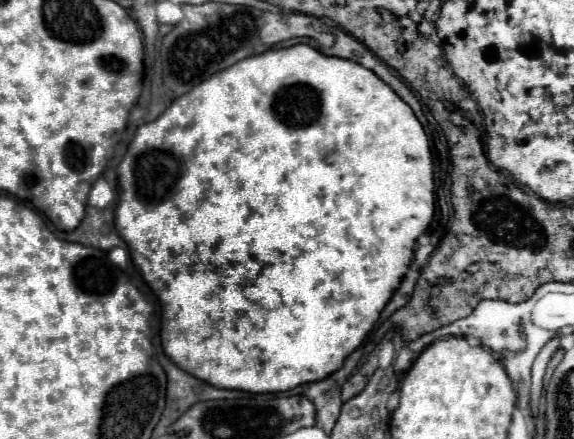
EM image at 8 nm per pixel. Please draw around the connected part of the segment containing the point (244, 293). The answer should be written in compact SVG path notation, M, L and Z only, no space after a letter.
M293 45L247 57L195 85L189 93L177 97L155 121L137 129L117 173L119 203L115 229L127 243L133 265L161 301L163 351L179 369L217 389L279 393L335 373L345 357L366 341L413 259L417 237L429 227L435 213L429 141L411 107L369 69L361 69L353 61L327 57L311 45Z

